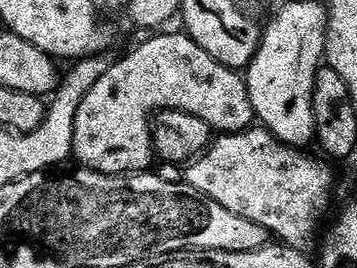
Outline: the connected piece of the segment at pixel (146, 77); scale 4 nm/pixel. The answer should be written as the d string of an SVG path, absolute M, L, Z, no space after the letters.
M170 33L146 37L119 63L111 62L108 73L80 101L74 126L73 158L89 171L105 175L145 172L149 168L146 166L156 159L150 124L159 111L196 113L196 117L208 121L218 133L255 126L256 116L245 78L204 53L189 35L166 34Z

